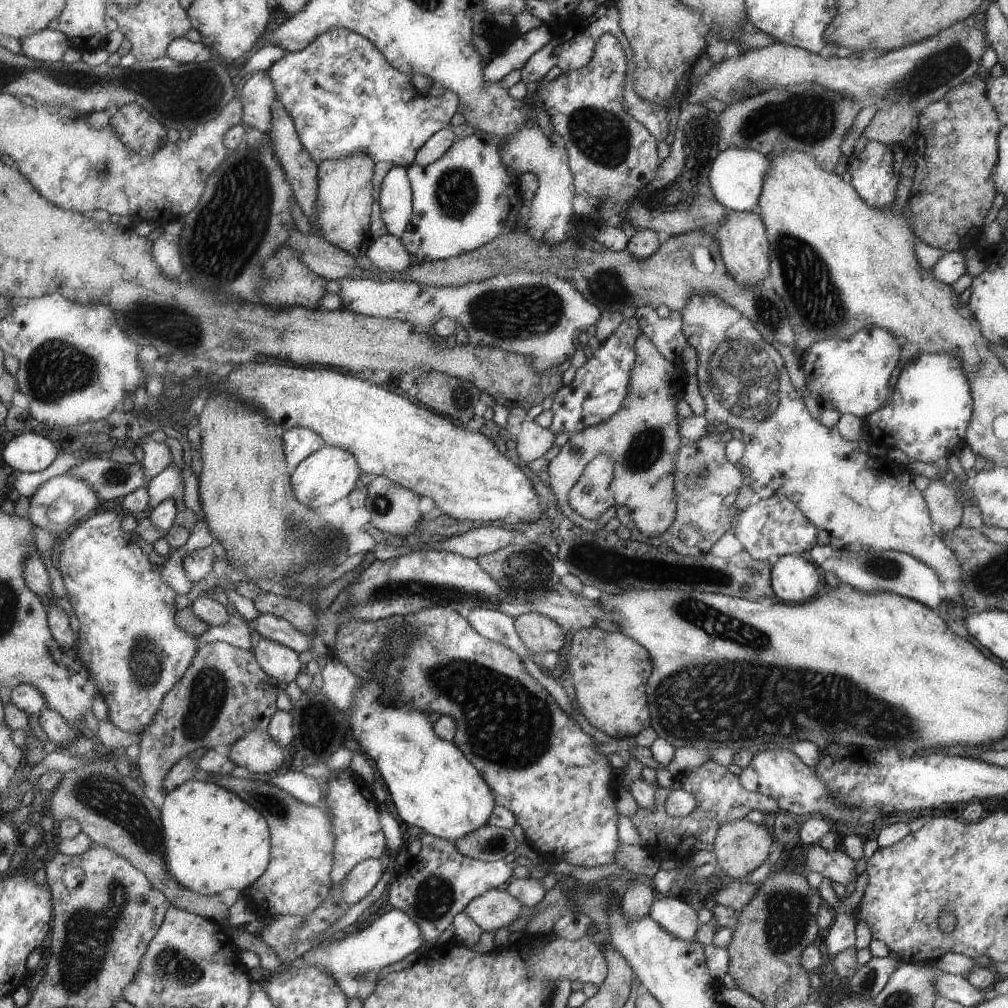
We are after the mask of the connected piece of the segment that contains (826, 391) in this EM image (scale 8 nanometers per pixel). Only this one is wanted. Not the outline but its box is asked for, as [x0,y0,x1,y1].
[799,327,901,418]

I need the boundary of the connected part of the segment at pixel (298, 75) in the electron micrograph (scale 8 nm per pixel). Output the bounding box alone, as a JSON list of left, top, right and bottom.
[267,27,459,167]

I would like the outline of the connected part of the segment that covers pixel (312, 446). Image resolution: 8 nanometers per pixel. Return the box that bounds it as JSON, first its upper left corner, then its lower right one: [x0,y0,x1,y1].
[282,427,324,467]

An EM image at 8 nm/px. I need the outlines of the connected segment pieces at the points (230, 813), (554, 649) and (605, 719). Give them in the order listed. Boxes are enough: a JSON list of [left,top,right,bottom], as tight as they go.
[[160,779,272,895],[513,613,565,655],[565,627,651,739]]

